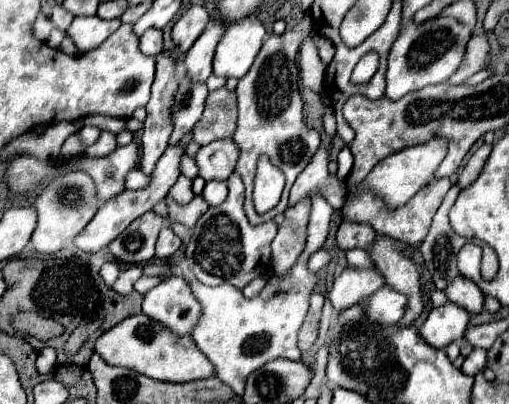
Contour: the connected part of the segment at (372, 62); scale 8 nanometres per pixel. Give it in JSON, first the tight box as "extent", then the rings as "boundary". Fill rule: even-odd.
{"extent":[351,52,379,84],"boundary":[[[367,52],[367,54],[357,62],[351,80],[353,80],[355,84],[365,84],[365,82],[369,82],[369,80],[373,78],[373,74],[377,72],[377,68],[379,68],[379,56],[377,56],[377,52]]]}

